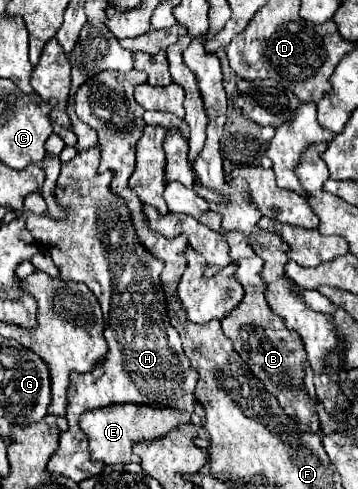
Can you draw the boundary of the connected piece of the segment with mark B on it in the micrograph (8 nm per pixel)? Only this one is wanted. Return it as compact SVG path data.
M258 256L238 260L236 278L244 286L246 296L240 302L240 306L236 306L236 310L222 320L222 330L226 338L232 340L234 350L240 354L240 358L252 362L250 370L258 376L258 380L266 386L266 390L278 398L286 414L296 418L298 428L304 432L318 432L316 400L310 398L304 388L304 368L306 368L304 346L298 334L286 330L284 320L270 310L264 298L264 282L260 278L262 264L264 262Z

